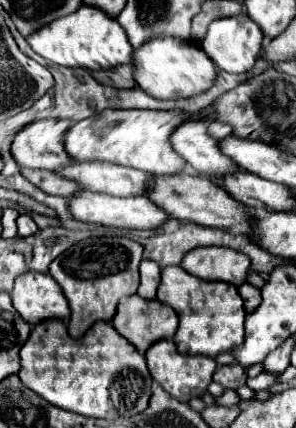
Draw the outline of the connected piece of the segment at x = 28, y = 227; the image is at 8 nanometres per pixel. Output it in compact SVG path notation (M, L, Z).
M21 214L17 218L17 228L19 228L19 236L21 238L27 238L27 236L31 236L31 234L35 234L39 230L37 224L33 222L33 218L29 214Z

